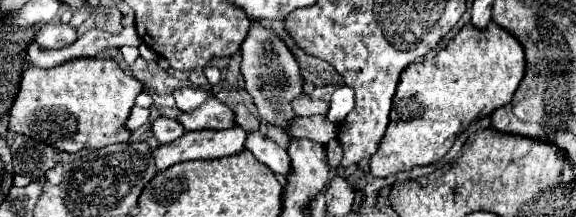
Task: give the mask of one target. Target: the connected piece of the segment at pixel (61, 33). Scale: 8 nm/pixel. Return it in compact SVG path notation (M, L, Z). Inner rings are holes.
M48 23L36 35L36 41L46 49L64 49L72 45L76 39L76 27L70 23Z

